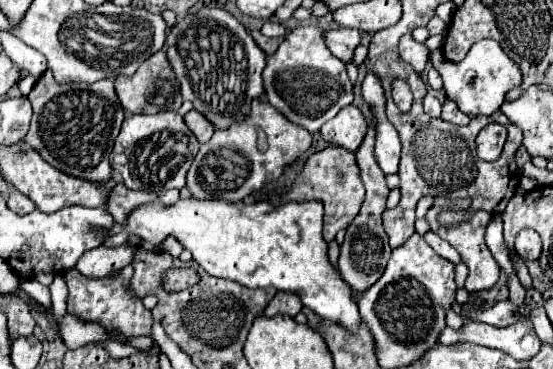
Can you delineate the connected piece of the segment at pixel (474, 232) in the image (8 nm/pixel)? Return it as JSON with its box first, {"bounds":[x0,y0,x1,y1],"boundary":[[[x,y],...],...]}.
{"bounds":[427,196,501,293],"boundary":[[[441,196],[435,197],[434,204],[429,209],[429,213],[427,213],[427,221],[431,223],[433,233],[437,233],[441,239],[447,239],[447,241],[457,249],[457,253],[461,255],[461,261],[469,267],[469,275],[467,275],[467,281],[465,281],[465,289],[467,289],[469,293],[477,293],[477,291],[483,291],[483,289],[491,289],[491,287],[497,283],[499,273],[501,273],[499,265],[495,263],[491,251],[489,251],[487,245],[485,245],[485,229],[487,229],[489,221],[491,221],[491,215],[489,215],[487,211],[479,209],[479,211],[475,211],[475,213],[467,219],[467,222],[463,222],[447,229],[447,227],[443,227],[443,225],[437,221],[437,215],[439,215],[441,211],[445,211],[445,208],[446,210],[459,211],[468,210],[468,206],[470,206],[461,205],[461,207],[451,209],[449,203],[459,203],[459,199],[449,199],[448,197]]]}

